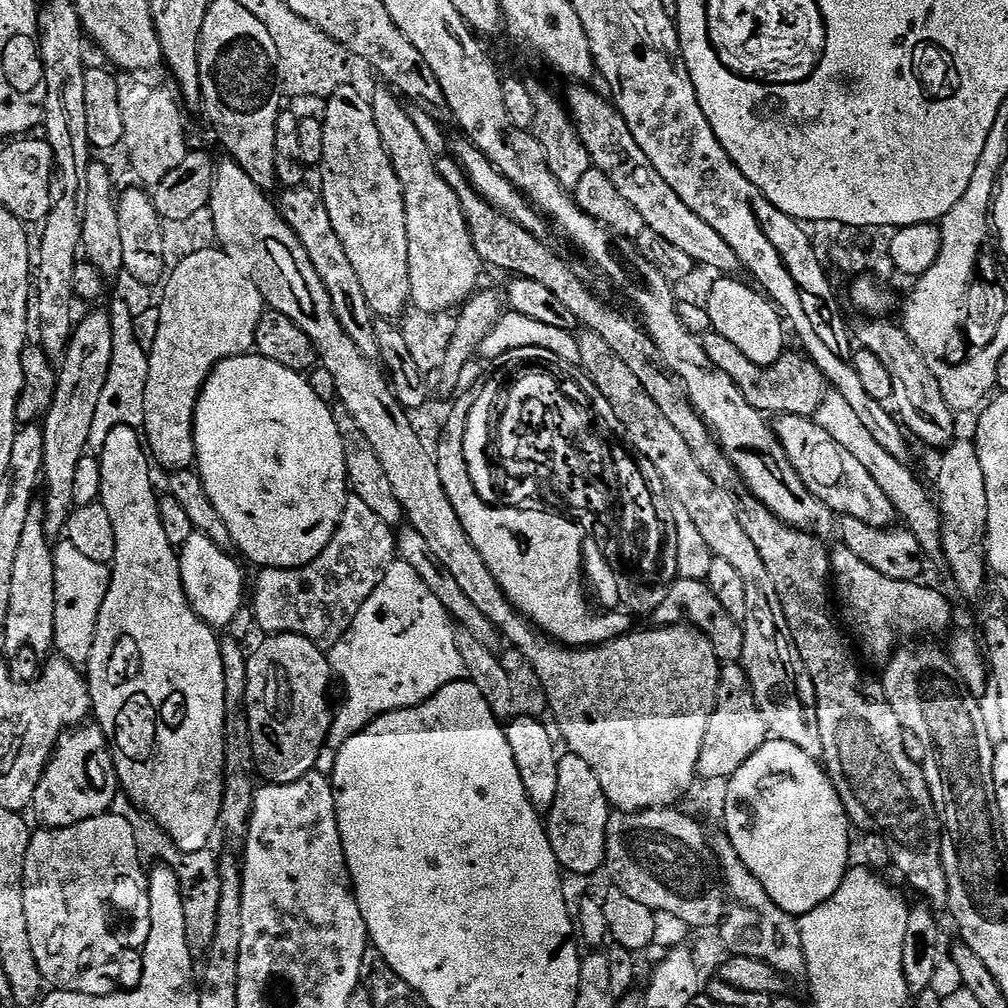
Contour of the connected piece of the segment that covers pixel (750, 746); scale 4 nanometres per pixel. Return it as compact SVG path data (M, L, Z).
M725 663L720 670L720 685L716 691L716 708L710 714L710 726L706 726L706 738L702 738L702 750L698 754L697 777L729 780L735 772L742 770L742 766L769 738L768 723L754 698L752 683L748 681L743 663Z

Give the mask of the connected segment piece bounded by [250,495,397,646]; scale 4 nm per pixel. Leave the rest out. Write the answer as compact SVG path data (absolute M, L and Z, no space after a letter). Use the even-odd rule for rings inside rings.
M349 495L347 502L344 503L342 518L326 550L322 550L322 554L318 554L314 562L301 568L260 568L257 571L256 585L253 588L251 585L250 588L250 608L252 604L257 626L264 631L264 634L285 632L304 636L310 642L321 646L338 643L350 630L366 598L374 594L378 582L382 582L386 570L392 565L392 561L397 559L396 543L397 533L393 525L382 522L382 518L378 518L378 514L374 514L374 510L370 510L370 506L362 502L362 498Z

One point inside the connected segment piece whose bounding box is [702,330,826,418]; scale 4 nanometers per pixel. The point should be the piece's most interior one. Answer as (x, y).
(793, 386)

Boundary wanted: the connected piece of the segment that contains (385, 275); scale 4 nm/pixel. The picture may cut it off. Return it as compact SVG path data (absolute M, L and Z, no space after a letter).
M333 87L332 97L331 92L327 97L318 191L324 197L326 214L330 214L330 226L346 250L358 282L362 282L370 310L380 318L396 318L409 307L412 295L404 191L378 134L371 99L348 87Z

